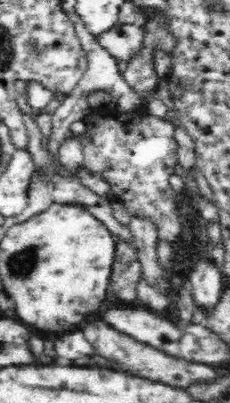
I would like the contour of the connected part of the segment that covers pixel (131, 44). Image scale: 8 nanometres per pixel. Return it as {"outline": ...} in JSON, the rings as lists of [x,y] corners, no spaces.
{"outline":[[[115,23],[94,37],[114,58],[127,60],[141,45],[143,30],[131,23]]]}

